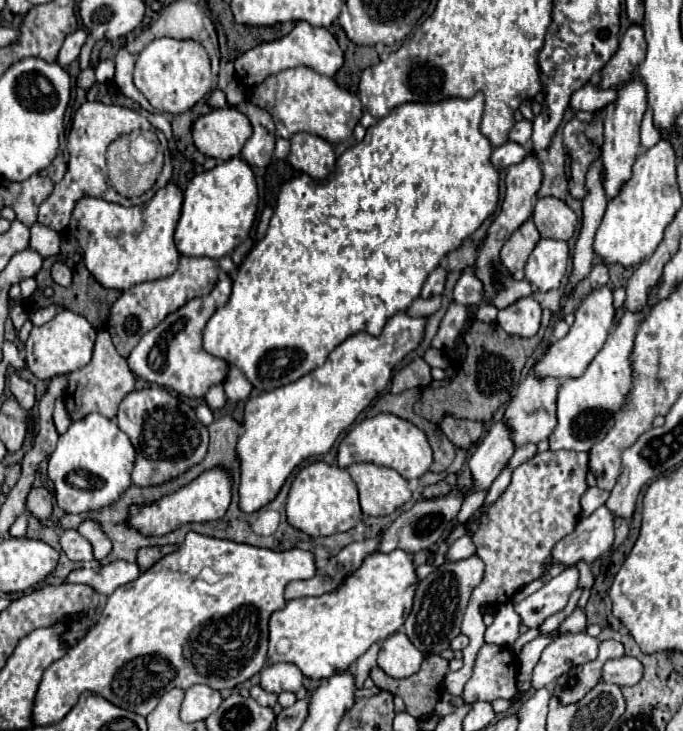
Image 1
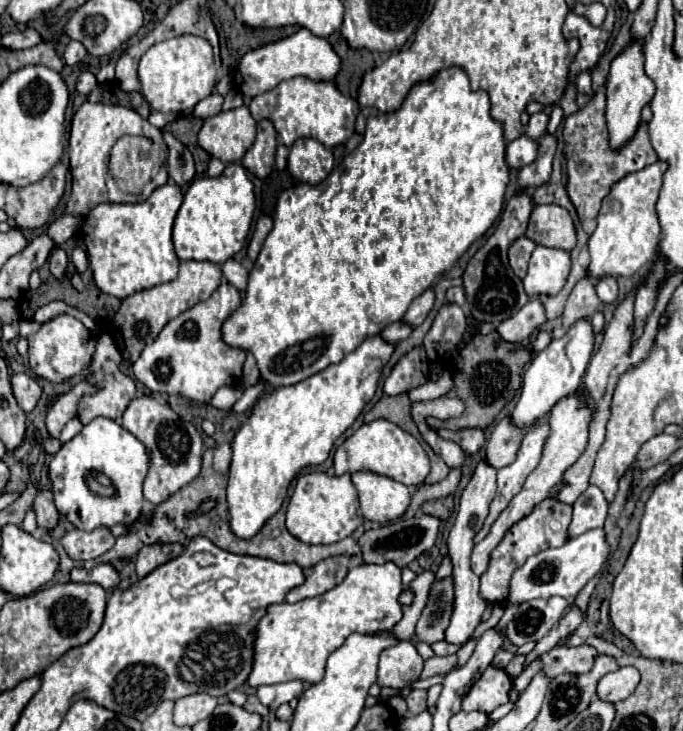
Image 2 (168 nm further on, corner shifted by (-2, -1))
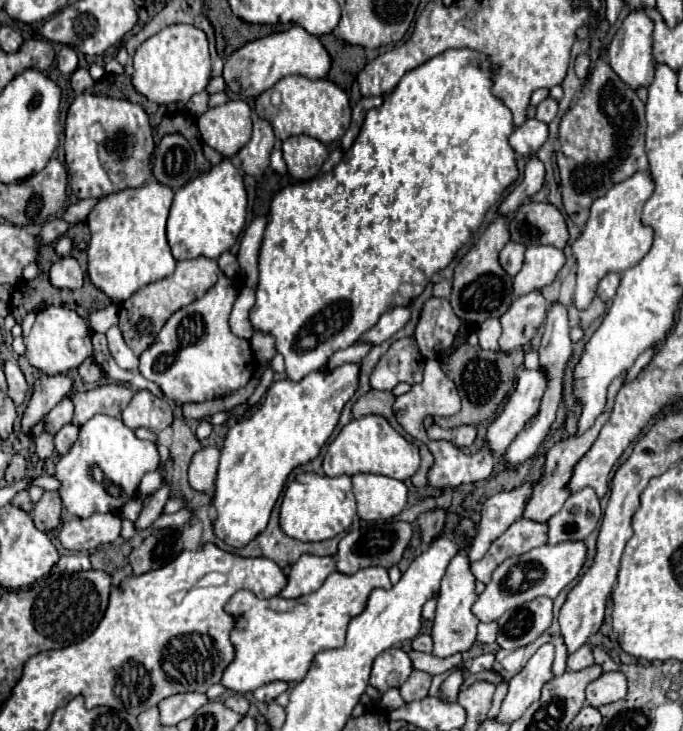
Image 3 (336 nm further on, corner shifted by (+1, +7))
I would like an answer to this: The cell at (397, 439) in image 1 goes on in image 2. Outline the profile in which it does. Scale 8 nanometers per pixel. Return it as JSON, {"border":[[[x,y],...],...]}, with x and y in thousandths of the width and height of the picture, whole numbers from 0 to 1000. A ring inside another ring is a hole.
{"border":[[[546,575],[531,580],[523,591],[517,591],[493,616],[490,616],[490,648],[517,648],[526,643],[540,643],[549,648],[570,651],[593,665],[613,665],[622,659],[628,648],[628,624],[619,610],[599,591],[584,585],[570,575]]]}

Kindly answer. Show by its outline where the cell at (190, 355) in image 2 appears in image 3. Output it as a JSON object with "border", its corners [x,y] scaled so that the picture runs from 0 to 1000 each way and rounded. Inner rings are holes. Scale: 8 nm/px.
{"border":[[[322,378],[316,391],[296,408],[255,427],[231,454],[225,471],[208,482],[205,512],[214,520],[223,520],[243,544],[258,553],[299,550],[337,542],[366,523],[372,492],[366,468],[343,460],[334,446],[334,432],[346,405],[348,397],[343,386],[334,378]]]}

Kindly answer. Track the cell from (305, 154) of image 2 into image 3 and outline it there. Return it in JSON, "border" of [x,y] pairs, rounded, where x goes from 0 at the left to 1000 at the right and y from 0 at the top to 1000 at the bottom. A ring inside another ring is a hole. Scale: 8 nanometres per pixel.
{"border":[[[425,186],[413,194],[413,213],[430,246],[457,246],[480,219],[480,205],[471,194],[454,186]]]}

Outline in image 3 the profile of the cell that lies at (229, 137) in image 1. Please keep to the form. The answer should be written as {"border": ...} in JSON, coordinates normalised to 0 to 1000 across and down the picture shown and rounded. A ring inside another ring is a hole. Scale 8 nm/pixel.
{"border":[[[334,137],[290,161],[296,192],[328,216],[340,216],[369,186],[366,145],[357,137]]]}

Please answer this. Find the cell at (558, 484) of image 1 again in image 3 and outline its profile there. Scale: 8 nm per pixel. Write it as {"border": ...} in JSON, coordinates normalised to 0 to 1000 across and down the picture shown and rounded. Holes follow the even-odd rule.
{"border":[[[767,709],[755,711],[729,739],[720,741],[720,747],[709,758],[709,763],[688,774],[694,791],[714,799],[723,777],[732,769],[738,769],[747,761],[761,761],[785,747],[799,744],[799,731],[802,731],[799,717],[767,711]]]}

